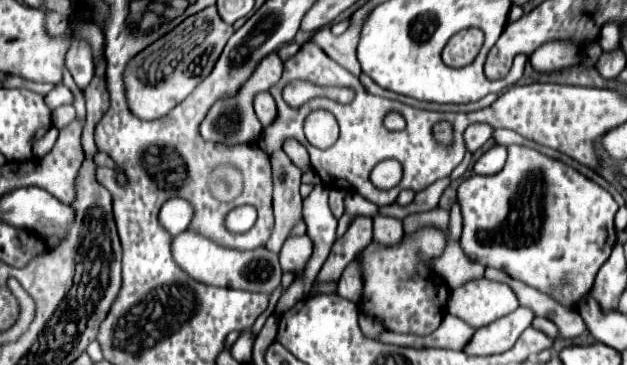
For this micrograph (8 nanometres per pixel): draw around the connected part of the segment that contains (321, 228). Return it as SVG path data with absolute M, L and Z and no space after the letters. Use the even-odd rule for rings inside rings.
M308 195L302 203L302 217L308 227L306 233L314 243L314 253L304 267L304 275L308 275L308 279L314 281L336 241L338 221L328 207L328 195Z

